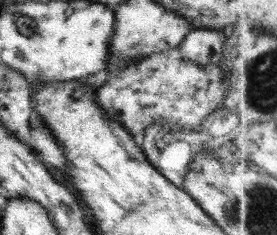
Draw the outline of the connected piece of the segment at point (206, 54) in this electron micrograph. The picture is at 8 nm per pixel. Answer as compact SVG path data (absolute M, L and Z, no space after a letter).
M214 30L188 31L177 44L182 59L196 62L196 64L218 64L224 54L224 43L227 36Z

